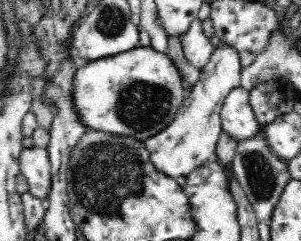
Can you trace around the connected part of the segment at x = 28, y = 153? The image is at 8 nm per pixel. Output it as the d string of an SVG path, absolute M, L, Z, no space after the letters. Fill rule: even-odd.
M24 148L19 157L20 173L27 178L28 191L46 201L51 191L51 164L48 150Z

